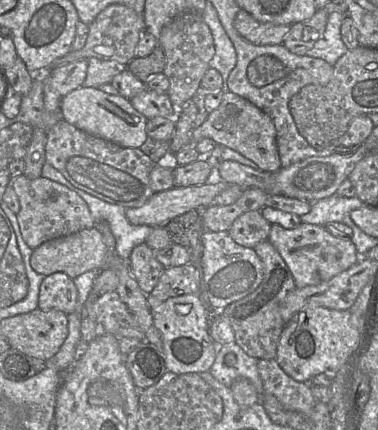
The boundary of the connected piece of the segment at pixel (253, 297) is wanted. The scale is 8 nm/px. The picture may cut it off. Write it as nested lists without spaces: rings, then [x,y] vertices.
[[[269,240],[259,242],[253,249],[263,263],[262,282],[249,295],[229,304],[221,311],[214,312],[221,313],[229,320],[235,334],[235,342],[249,356],[275,359],[278,342],[286,324],[281,316],[282,303],[296,285],[287,264]]]

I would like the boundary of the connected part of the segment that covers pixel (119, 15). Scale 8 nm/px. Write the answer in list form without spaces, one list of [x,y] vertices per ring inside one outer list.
[[[122,4],[107,6],[88,26],[89,32],[84,47],[77,51],[71,50],[63,57],[56,59],[50,64],[48,69],[54,69],[67,63],[89,58],[113,61],[121,68],[126,68],[127,64],[135,58],[135,49],[145,30],[143,14],[138,14],[134,9]]]

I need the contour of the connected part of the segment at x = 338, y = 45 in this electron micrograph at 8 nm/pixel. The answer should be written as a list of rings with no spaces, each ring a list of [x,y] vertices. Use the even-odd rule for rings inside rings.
[[[330,13],[323,37],[315,43],[307,55],[323,59],[334,66],[337,60],[349,50],[342,41],[340,31],[342,22],[347,16],[348,13]]]

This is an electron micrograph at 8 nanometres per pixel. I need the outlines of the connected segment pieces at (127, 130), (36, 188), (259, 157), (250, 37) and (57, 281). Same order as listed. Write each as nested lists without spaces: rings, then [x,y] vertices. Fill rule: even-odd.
[[[81,86],[67,95],[60,103],[62,120],[92,136],[102,138],[126,148],[140,148],[148,138],[147,119],[123,96],[110,95],[98,88]]]
[[[22,174],[11,180],[11,186],[20,203],[20,210],[16,214],[20,232],[32,250],[46,241],[95,227],[95,220],[86,202],[77,193],[58,182],[42,176],[29,179]]]
[[[224,91],[220,105],[198,121],[190,134],[190,142],[184,148],[193,147],[204,138],[239,152],[253,161],[261,171],[276,173],[282,168],[272,119],[254,104],[230,91]]]
[[[242,9],[234,20],[234,27],[238,33],[247,41],[258,46],[282,44],[290,26],[260,22]]]
[[[63,272],[45,276],[40,285],[38,308],[56,309],[67,315],[74,312],[78,303],[78,290],[72,278]]]

